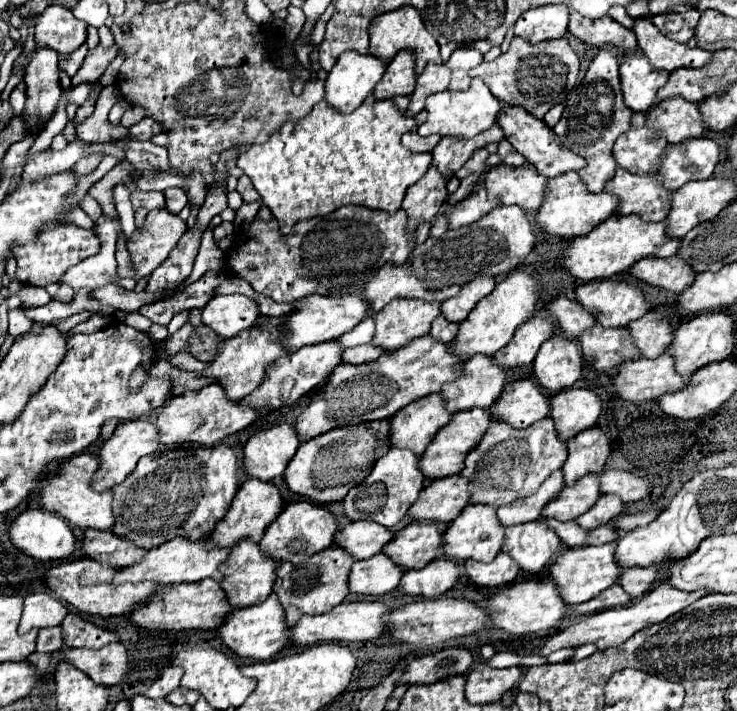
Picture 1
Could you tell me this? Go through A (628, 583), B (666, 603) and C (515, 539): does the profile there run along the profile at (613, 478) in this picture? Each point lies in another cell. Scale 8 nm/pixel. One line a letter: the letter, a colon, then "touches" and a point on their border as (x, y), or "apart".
A: apart
B: apart
C: apart

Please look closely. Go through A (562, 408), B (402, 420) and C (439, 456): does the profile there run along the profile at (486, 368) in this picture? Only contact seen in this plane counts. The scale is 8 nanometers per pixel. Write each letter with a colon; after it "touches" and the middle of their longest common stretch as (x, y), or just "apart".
A: apart
B: touches (445, 403)
C: touches (471, 408)

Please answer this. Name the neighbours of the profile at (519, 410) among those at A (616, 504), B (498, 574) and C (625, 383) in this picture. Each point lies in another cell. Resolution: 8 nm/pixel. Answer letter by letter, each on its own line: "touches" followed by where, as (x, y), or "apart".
A: apart
B: apart
C: apart

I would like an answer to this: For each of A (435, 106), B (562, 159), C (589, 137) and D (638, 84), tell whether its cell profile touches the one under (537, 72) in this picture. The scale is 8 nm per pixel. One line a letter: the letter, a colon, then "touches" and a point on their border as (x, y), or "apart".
A: touches (489, 89)
B: touches (525, 109)
C: touches (569, 92)
D: apart

